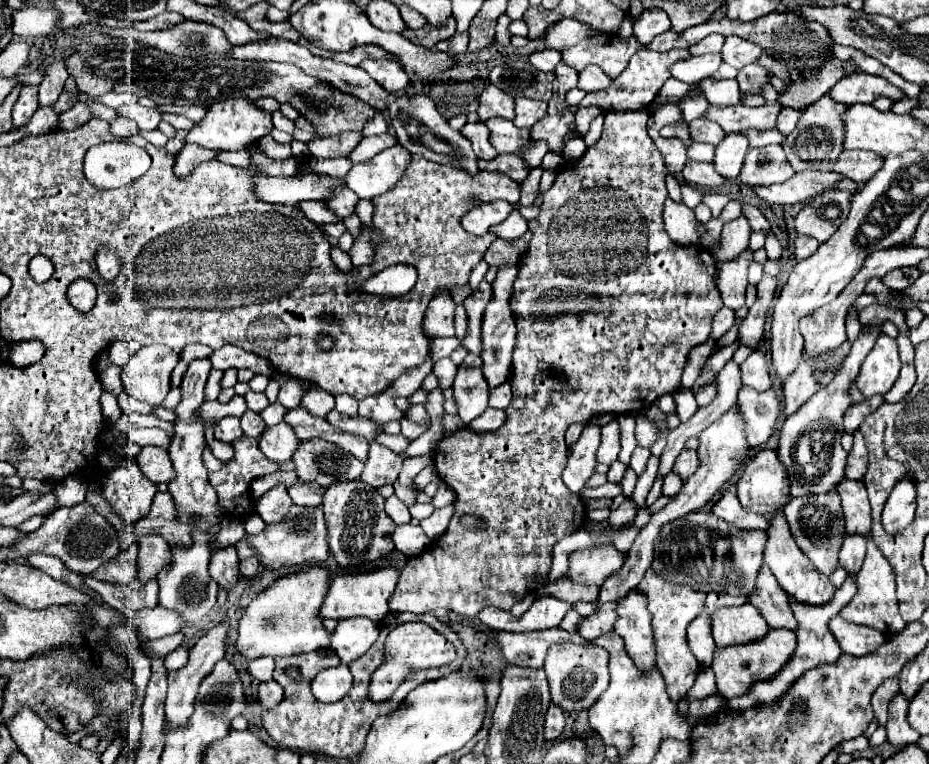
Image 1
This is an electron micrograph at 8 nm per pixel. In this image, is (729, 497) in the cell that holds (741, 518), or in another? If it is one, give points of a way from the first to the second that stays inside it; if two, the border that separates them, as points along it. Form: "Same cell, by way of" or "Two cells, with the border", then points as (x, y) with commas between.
Same cell, by way of (733, 508)

